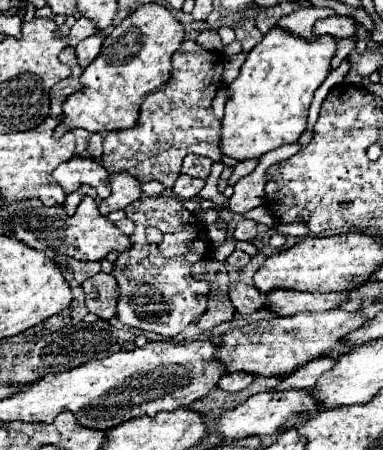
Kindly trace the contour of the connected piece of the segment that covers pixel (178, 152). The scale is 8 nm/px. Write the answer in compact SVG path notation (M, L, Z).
M183 41L179 51L171 57L171 63L171 79L143 101L137 125L133 129L105 133L101 163L109 173L125 171L141 183L155 179L165 187L171 187L179 177L181 161L187 155L205 155L213 161L221 161L221 123L213 115L211 101L221 87L225 57L221 53L205 51L197 41Z

